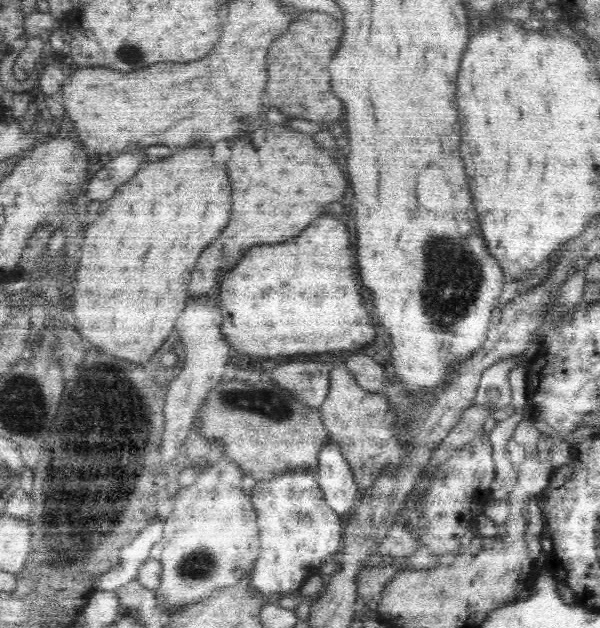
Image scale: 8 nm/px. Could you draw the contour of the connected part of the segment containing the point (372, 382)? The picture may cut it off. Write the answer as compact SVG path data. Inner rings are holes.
M354 354L343 365L352 372L352 376L362 388L373 392L384 391L383 385L386 381L384 378L384 366L369 355Z

